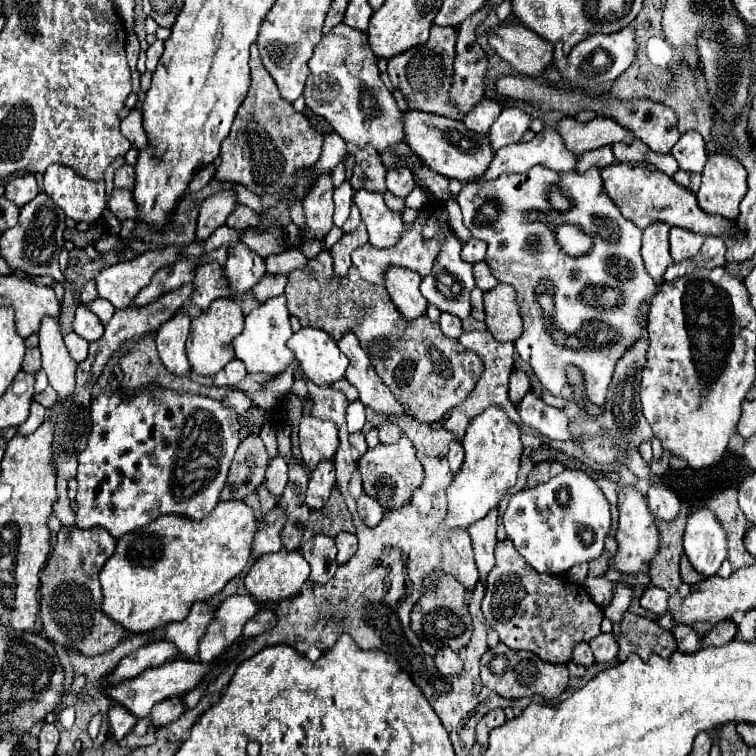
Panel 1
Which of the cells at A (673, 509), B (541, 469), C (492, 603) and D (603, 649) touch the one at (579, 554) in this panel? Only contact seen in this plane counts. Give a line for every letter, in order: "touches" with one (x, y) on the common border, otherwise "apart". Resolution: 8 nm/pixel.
A: apart
B: touches (545, 481)
C: touches (527, 561)
D: apart

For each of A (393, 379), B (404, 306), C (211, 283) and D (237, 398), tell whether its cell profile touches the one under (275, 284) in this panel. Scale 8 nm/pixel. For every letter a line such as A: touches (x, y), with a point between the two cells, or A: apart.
A: touches (285, 285)
B: apart
C: apart
D: apart

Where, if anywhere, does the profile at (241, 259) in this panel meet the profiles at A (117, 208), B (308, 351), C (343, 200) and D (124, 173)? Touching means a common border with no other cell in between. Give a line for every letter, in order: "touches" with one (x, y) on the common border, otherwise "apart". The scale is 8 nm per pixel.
A: apart
B: apart
C: apart
D: apart

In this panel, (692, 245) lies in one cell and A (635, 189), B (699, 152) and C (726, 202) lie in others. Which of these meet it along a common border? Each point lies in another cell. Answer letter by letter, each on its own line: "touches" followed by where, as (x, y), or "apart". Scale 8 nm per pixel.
A: touches (688, 230)
B: apart
C: apart

